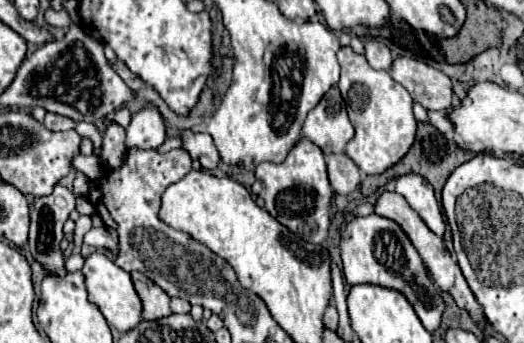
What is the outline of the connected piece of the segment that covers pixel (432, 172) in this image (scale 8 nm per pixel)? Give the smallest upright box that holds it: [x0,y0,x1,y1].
[361,123,475,199]

